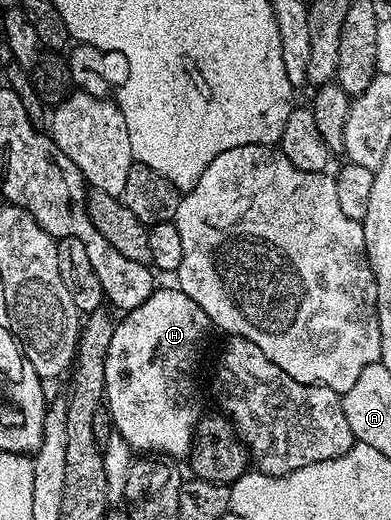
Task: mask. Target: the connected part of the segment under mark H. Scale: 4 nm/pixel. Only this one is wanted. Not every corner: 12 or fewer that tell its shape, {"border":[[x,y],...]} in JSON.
{"border":[[176,285],[116,320],[105,403],[137,453],[184,460],[210,321]]}

